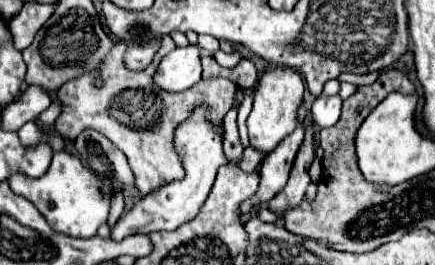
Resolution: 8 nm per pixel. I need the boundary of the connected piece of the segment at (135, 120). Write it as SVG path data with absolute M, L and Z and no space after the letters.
M169 35L163 37L163 45L157 51L157 57L153 59L153 63L141 73L129 73L129 69L125 69L123 65L125 45L117 41L117 45L101 61L101 77L105 79L105 85L101 89L95 87L95 73L91 71L67 81L57 91L57 99L63 105L63 113L55 121L57 133L69 141L73 141L81 131L89 127L103 133L117 149L125 153L129 167L135 171L133 173L135 187L141 191L141 195L149 195L157 191L159 187L171 181L181 181L185 177L185 169L175 151L173 139L175 139L175 129L183 121L187 121L187 117L191 115L195 107L201 107L201 105L209 107L207 121L213 123L217 129L223 127L225 113L237 107L237 99L235 99L237 85L223 77L203 79L181 93L171 93L171 91L161 89L153 81L153 73L157 71L157 65L161 63L161 59L173 49L175 49L173 39Z

